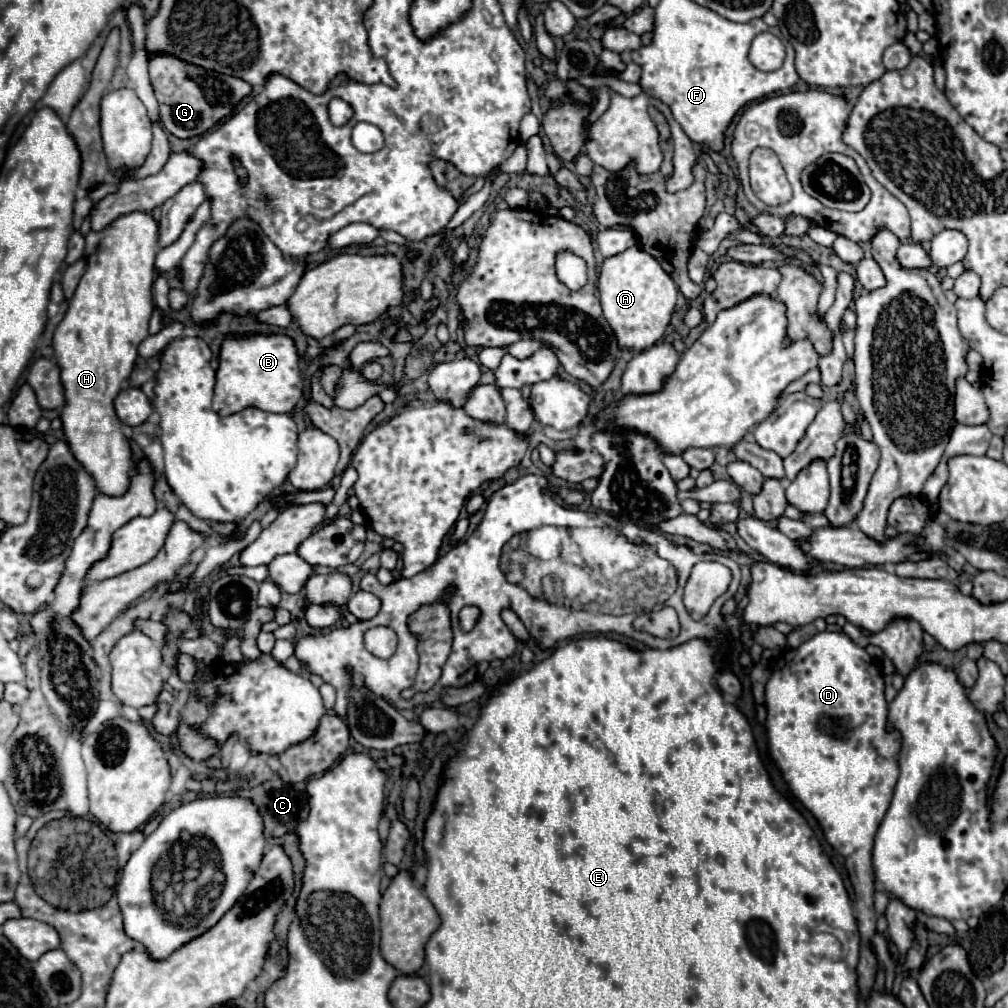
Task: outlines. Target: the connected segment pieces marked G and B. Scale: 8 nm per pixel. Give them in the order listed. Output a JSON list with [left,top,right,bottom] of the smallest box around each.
[[148,54,252,138],[212,334,304,416]]

